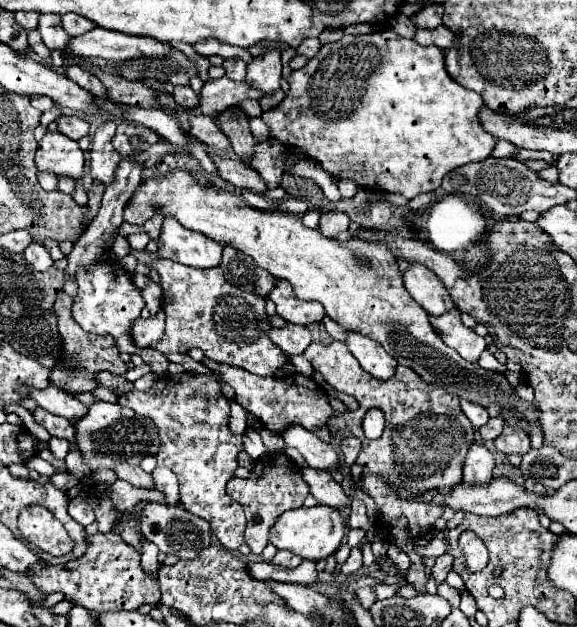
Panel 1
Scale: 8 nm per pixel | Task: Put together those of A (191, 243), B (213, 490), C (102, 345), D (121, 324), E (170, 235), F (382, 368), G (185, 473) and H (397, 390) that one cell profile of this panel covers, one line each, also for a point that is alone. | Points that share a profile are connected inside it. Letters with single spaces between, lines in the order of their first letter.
A E
B G
C
D
F
H

